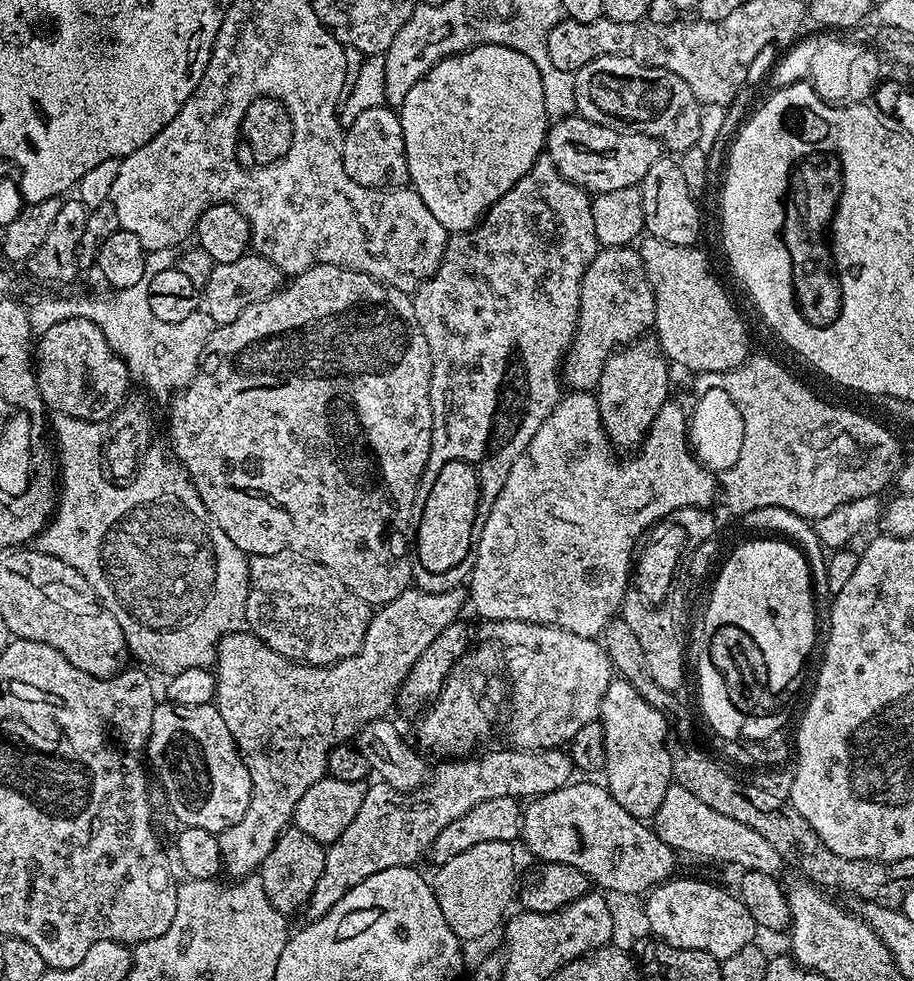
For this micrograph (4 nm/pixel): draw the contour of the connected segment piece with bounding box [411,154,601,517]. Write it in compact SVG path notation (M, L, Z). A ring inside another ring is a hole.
M547 154L540 155L534 162L532 169L523 176L494 206L488 208L488 212L475 228L468 232L457 232L449 235L448 245L444 247L442 262L438 270L428 280L424 281L415 292L411 293L412 305L414 306L414 318L418 318L418 326L422 326L422 334L426 334L426 346L430 346L430 358L432 359L432 373L430 374L430 410L432 411L432 449L430 458L426 462L426 470L420 479L418 494L414 498L414 506L421 510L426 506L426 500L434 482L438 479L438 472L448 462L461 460L468 463L476 470L476 476L480 485L479 515L486 517L494 506L502 486L506 486L506 478L510 474L510 466L518 462L518 458L530 446L530 438L538 434L538 426L550 418L550 414L558 406L562 395L562 365L564 357L568 355L568 347L572 345L572 339L576 333L576 323L580 317L580 287L582 286L582 274L594 262L601 246L596 241L594 234L594 214L592 213L592 201L589 193L571 184L554 166L552 159Z

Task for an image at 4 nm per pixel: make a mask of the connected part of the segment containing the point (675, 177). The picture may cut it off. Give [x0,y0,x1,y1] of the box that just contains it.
[638,154,700,247]

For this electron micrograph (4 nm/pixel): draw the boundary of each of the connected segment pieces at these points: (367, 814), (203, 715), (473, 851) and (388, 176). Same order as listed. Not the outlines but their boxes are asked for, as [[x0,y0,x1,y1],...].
[[306,747,574,921],[146,703,250,834],[430,842,518,941],[342,106,407,190]]

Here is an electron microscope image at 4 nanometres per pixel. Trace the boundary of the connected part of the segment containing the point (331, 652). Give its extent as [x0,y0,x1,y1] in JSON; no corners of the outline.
[246,553,373,666]

